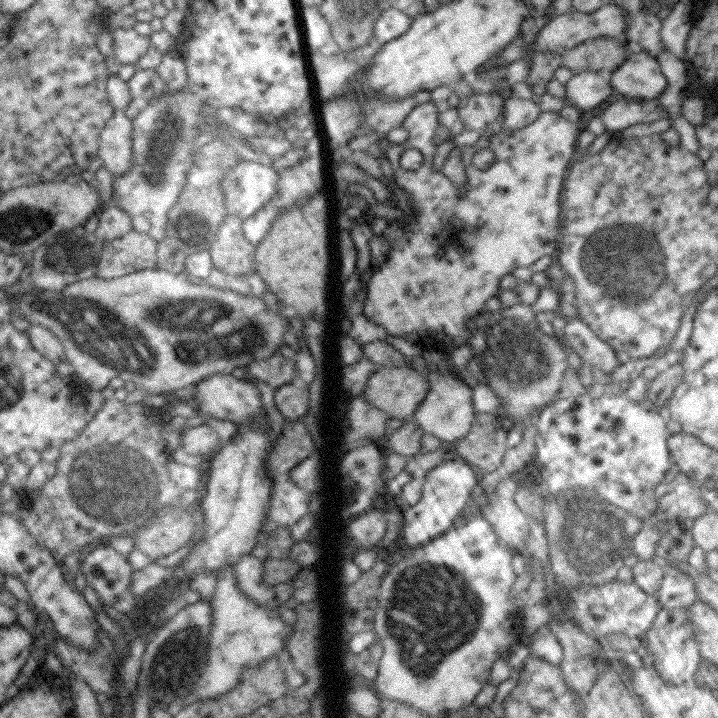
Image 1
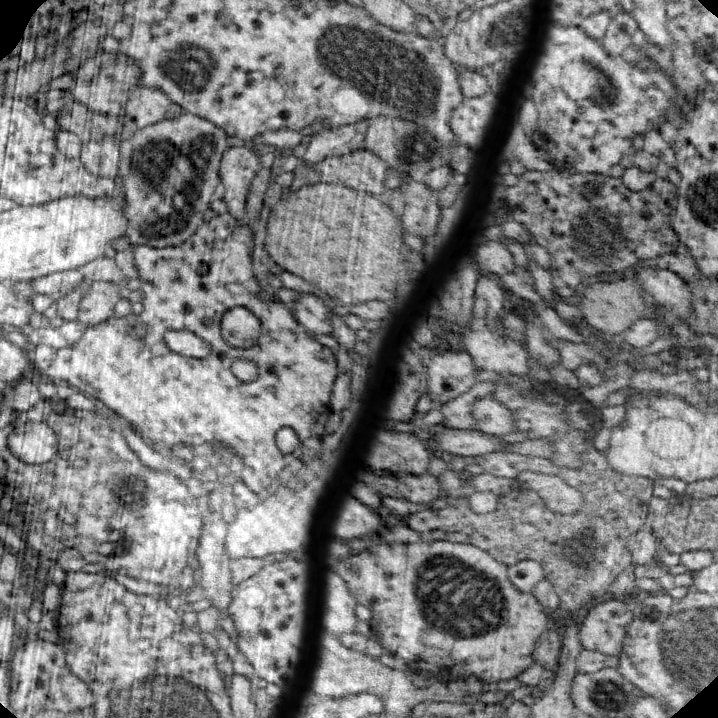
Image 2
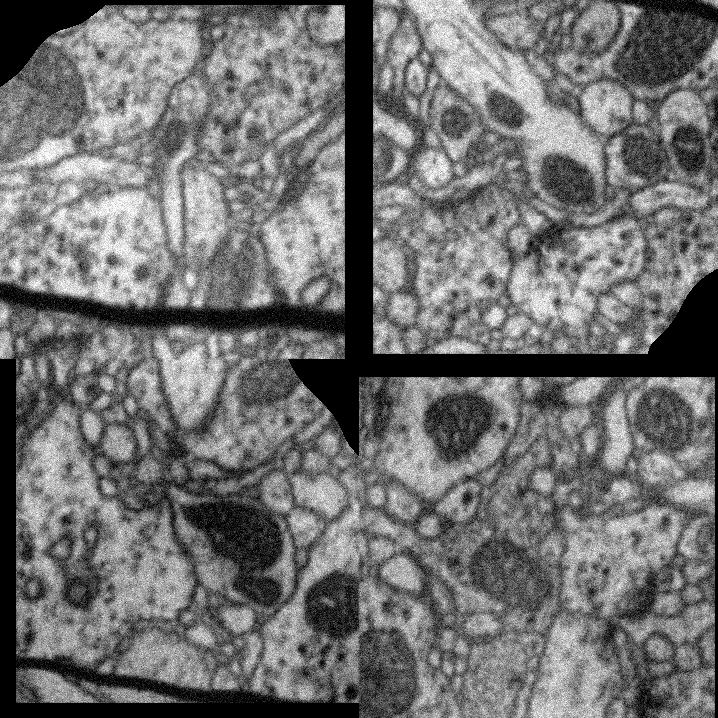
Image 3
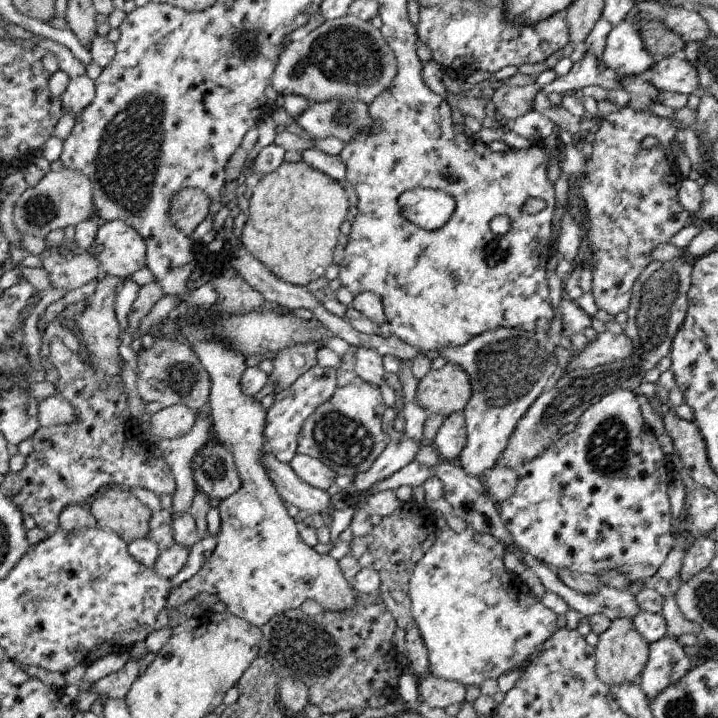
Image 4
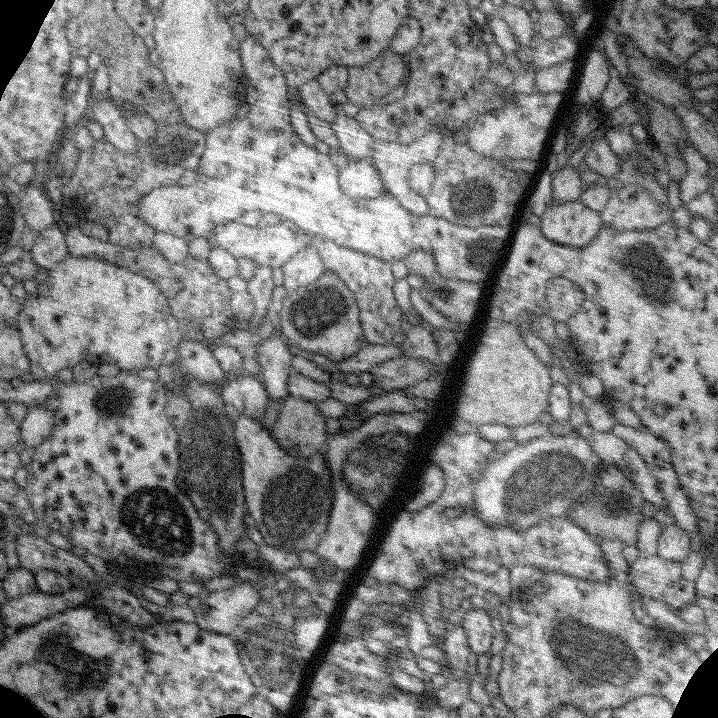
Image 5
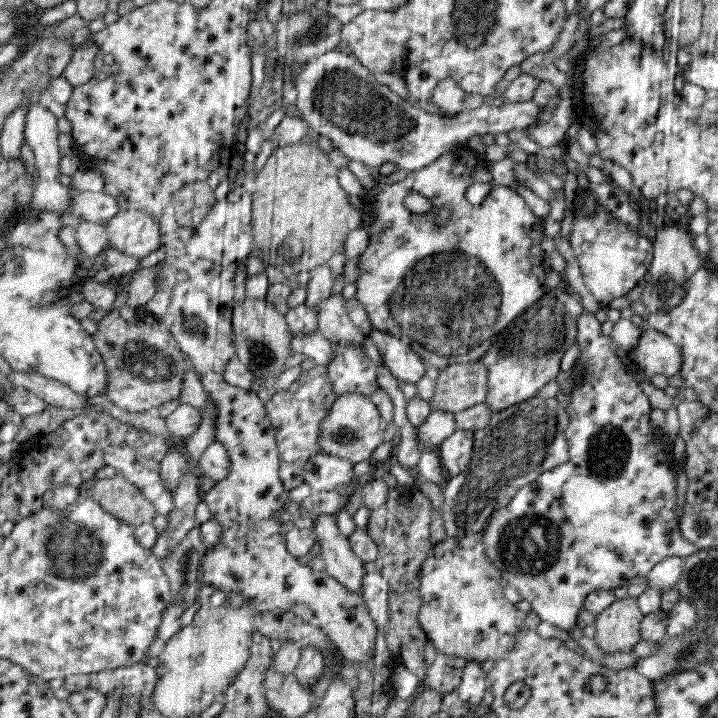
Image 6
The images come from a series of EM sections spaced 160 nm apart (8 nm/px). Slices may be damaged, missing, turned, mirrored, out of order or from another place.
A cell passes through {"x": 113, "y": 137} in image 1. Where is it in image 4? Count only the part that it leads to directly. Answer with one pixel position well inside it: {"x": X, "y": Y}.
{"x": 81, "y": 92}

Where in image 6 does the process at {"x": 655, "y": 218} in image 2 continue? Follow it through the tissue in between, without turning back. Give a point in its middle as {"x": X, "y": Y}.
{"x": 73, "y": 455}

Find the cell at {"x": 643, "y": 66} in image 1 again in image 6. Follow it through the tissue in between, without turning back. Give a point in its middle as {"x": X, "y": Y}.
{"x": 708, "y": 73}

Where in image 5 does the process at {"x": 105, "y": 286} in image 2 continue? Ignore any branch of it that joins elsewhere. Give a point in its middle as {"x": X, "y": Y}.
{"x": 477, "y": 627}

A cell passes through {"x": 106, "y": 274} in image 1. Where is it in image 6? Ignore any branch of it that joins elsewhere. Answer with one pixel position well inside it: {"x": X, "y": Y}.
{"x": 137, "y": 234}

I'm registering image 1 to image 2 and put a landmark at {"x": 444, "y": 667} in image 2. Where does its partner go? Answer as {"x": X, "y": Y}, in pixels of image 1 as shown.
{"x": 502, "y": 646}

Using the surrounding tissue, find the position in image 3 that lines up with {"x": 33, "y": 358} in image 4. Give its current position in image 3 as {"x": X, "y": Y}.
{"x": 574, "y": 239}

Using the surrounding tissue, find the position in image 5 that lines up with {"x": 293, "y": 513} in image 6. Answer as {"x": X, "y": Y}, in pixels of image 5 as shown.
{"x": 280, "y": 224}

